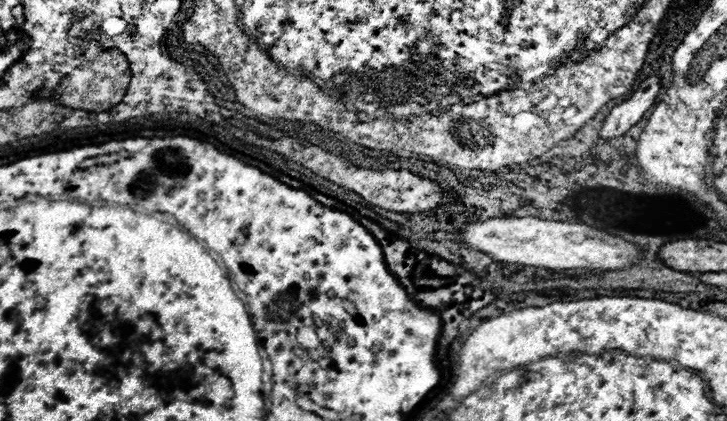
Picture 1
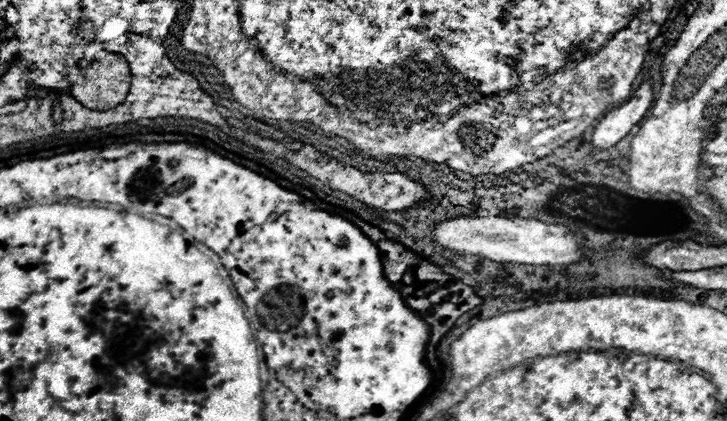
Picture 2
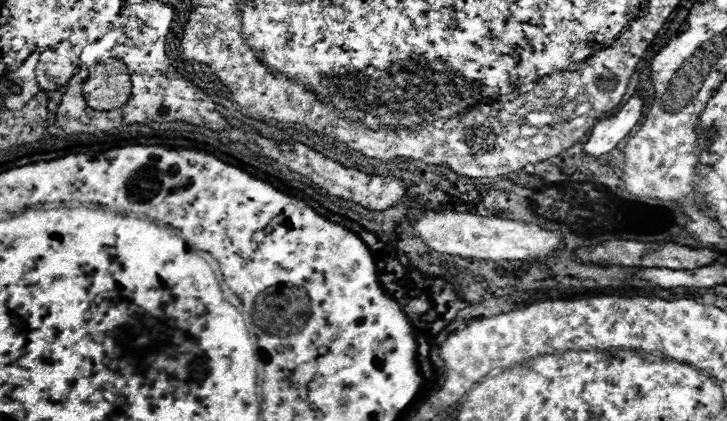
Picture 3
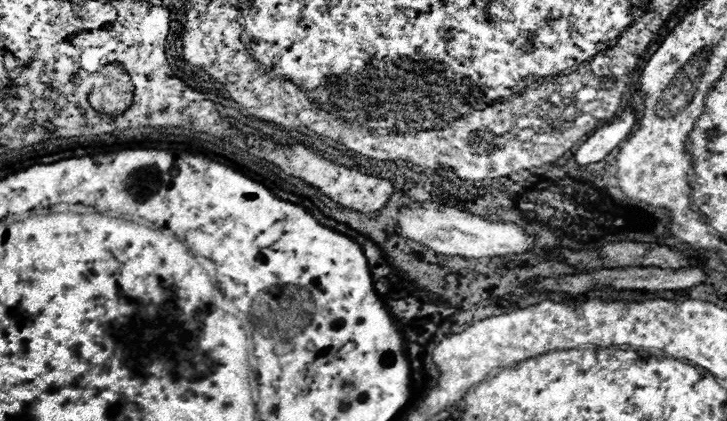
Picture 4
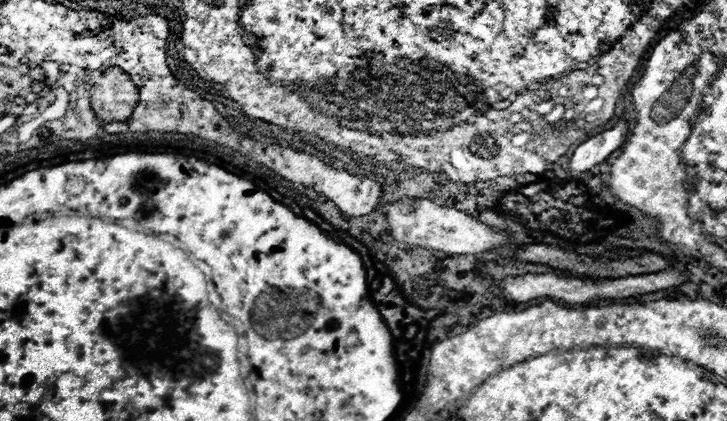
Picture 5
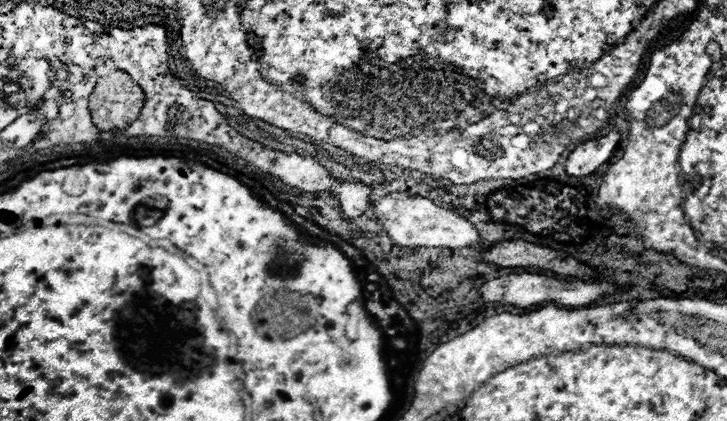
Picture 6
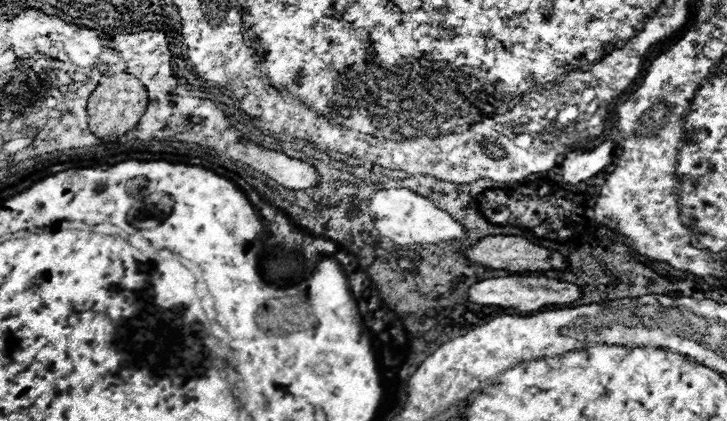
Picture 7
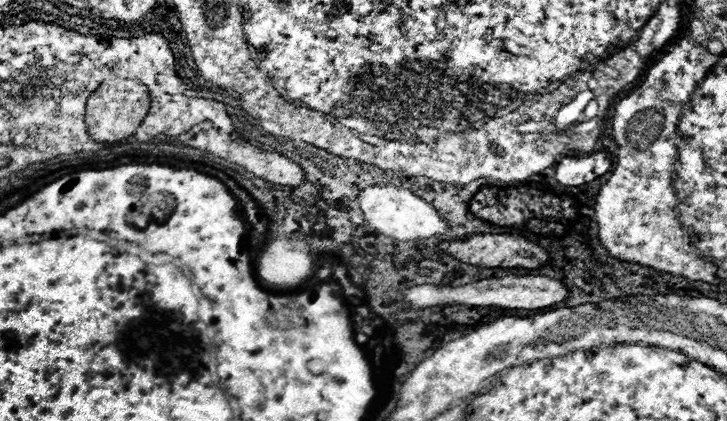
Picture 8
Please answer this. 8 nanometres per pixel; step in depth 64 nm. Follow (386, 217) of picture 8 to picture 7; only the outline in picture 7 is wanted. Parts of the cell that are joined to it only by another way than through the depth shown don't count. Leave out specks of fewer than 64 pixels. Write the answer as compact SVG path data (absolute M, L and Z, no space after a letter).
M390 188L390 190L376 190L368 202L368 212L374 216L374 228L380 236L390 238L394 244L408 246L408 244L438 244L444 240L462 240L466 236L466 230L452 220L444 210L440 210L436 204L432 204L428 198L414 194L406 188Z

